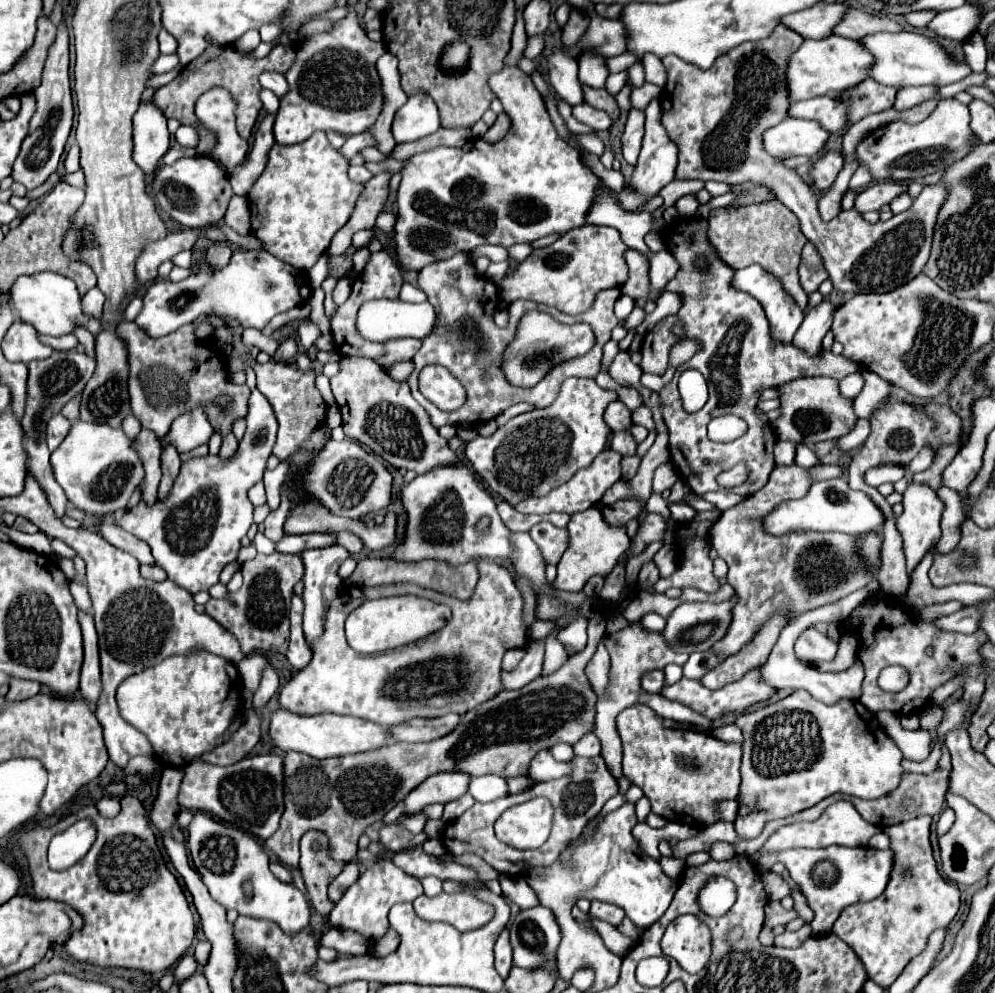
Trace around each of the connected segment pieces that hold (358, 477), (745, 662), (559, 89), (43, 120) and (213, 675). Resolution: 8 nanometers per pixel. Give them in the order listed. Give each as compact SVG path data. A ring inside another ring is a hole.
M330 439L324 449L314 457L308 473L300 477L300 483L314 499L318 499L322 505L328 505L332 513L350 519L360 519L368 513L386 509L392 497L392 475L384 467L382 459L364 451L358 443L350 439Z
M774 615L748 645L744 645L736 655L728 657L716 669L706 673L702 677L702 683L708 689L722 689L724 685L734 683L740 677L744 677L750 669L760 667L766 661L766 657L770 655L774 641L778 639L778 629L782 629L786 623L788 619L784 615Z
M558 47L548 57L548 79L562 101L568 101L570 105L578 105L584 101L578 81L578 61L570 57L564 47Z
M62 23L58 27L58 37L56 37L56 41L54 41L54 45L50 47L50 53L48 53L42 83L34 91L36 99L38 99L38 109L36 109L32 121L30 121L30 133L26 135L26 141L22 143L20 155L18 155L18 159L14 163L14 169L12 169L12 179L26 185L28 191L42 185L58 169L60 155L64 153L64 145L66 145L70 129L72 129L74 109L72 109L72 91L70 91L68 69L70 69L68 31L66 31L66 25Z
M198 653L192 657L174 655L154 667L144 669L142 673L130 675L126 681L122 681L122 685L118 687L116 699L120 705L122 717L150 739L160 761L170 767L174 767L174 765L184 767L192 759L226 743L224 733L228 731L228 727L232 725L232 721L236 719L236 715L240 711L240 705L238 705L240 693L242 693L242 691L238 691L240 687L242 685L240 685L238 669L224 657L218 657L212 653Z

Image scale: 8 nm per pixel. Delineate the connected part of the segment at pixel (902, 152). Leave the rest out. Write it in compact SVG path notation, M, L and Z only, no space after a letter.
M922 85L906 87L898 91L894 109L910 109L914 105L920 105L922 101L937 99L936 111L924 119L922 123L910 125L904 121L894 121L882 129L878 129L874 135L868 135L858 145L858 161L868 165L874 179L894 179L894 181L906 181L906 179L918 179L926 177L930 173L946 171L956 161L964 159L972 147L976 145L976 135L970 129L970 111L968 105L962 105L954 99L942 99L938 97L938 87Z

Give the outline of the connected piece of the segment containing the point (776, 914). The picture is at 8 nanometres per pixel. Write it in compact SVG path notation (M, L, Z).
M768 903L766 905L766 921L764 921L764 927L776 927L776 925L786 925L788 921L792 921L798 917L798 913L792 909L792 911L786 911L780 903Z

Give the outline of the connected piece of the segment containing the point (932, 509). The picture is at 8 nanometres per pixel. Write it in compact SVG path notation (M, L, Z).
M914 481L908 483L908 487L904 491L904 513L900 517L896 517L896 529L902 537L902 549L906 555L908 571L912 571L922 561L922 557L928 553L928 549L932 549L938 543L942 511L944 511L944 503L936 495L934 489L930 489L928 485L922 485L922 483L914 483Z

